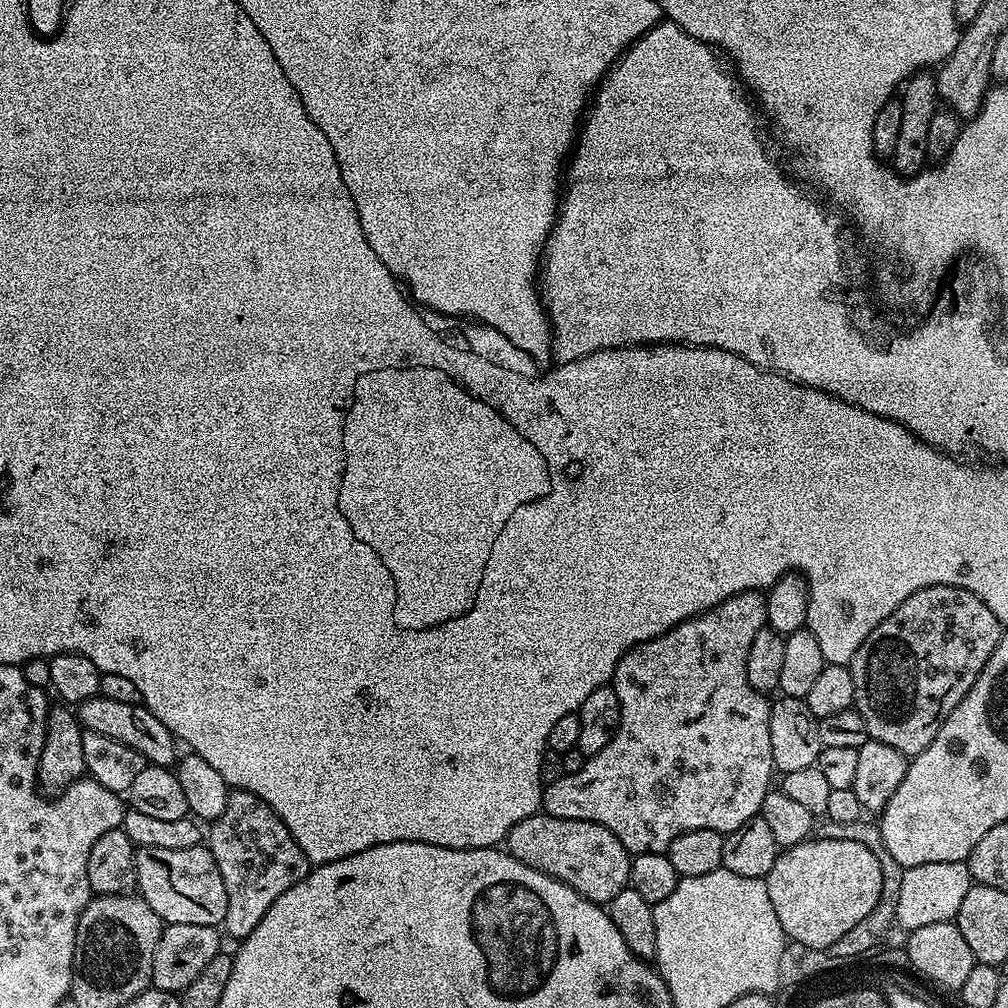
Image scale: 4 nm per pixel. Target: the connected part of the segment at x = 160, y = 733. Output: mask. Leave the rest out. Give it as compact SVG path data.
M98 695L86 698L81 704L75 705L74 711L76 719L80 721L80 727L85 732L93 732L102 738L121 743L122 746L129 747L144 757L147 763L156 764L159 768L172 768L175 765L178 747L176 737L170 730L166 730L166 726L162 726L162 722L158 722L158 718L154 718L154 714L150 714L150 710L143 704L130 705L116 702L111 696Z

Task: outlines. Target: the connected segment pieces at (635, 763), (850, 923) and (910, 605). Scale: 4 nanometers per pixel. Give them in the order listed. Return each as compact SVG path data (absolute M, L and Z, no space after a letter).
M739 592L726 602L715 604L708 612L683 620L681 624L671 628L653 640L647 640L636 648L631 648L618 662L615 674L610 681L611 688L618 694L620 703L620 728L613 734L612 740L598 754L588 757L588 761L577 772L565 772L562 778L547 785L544 789L543 811L554 818L570 818L571 820L589 820L598 826L606 826L622 842L622 846L632 856L642 854L667 853L668 848L682 833L690 830L714 830L727 834L738 830L750 818L759 816L760 807L770 790L768 784L774 777L772 751L770 750L770 710L769 697L763 692L756 692L754 686L746 678L746 654L750 654L750 642L754 642L754 634L766 627L768 615L764 605L765 597L760 592Z
M809 838L781 851L774 866L770 866L766 883L770 902L774 902L774 914L778 914L785 937L800 943L804 950L828 950L833 947L831 944L843 941L850 930L858 928L862 918L878 906L878 898L882 894L882 866L878 866L878 858L874 858L862 842L843 841L842 838Z
M935 584L910 594L910 598L862 642L850 665L856 695L854 707L862 714L862 722L866 722L869 737L894 746L894 750L909 758L926 750L938 730L942 730L942 722L950 718L954 706L962 702L978 674L982 674L982 666L986 666L990 654L994 654L1001 635L1002 626L994 610L990 610L982 598L970 594L970 590Z

